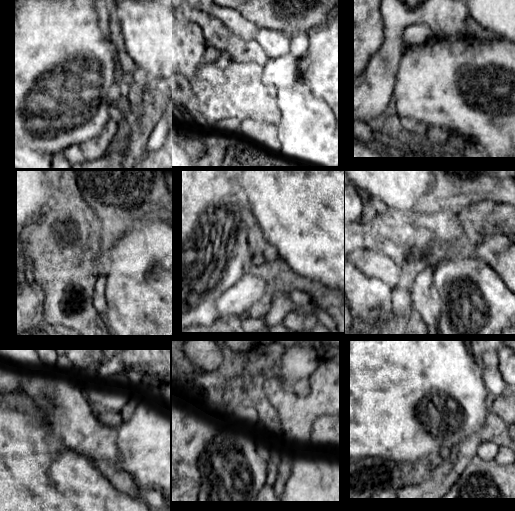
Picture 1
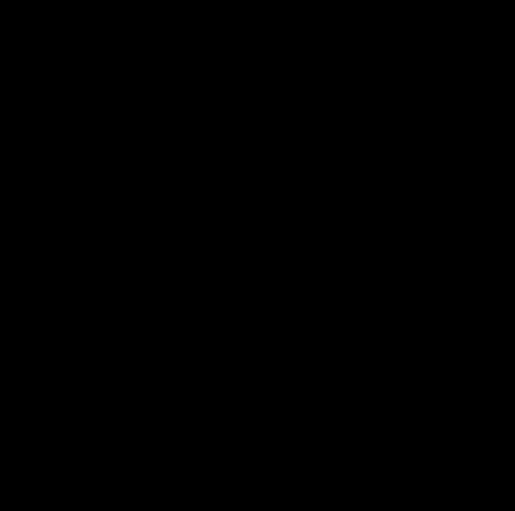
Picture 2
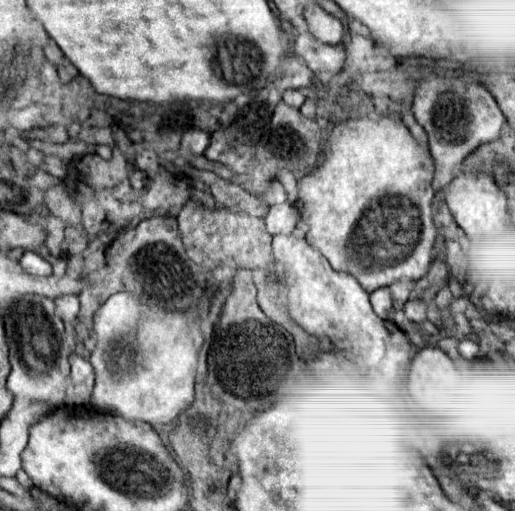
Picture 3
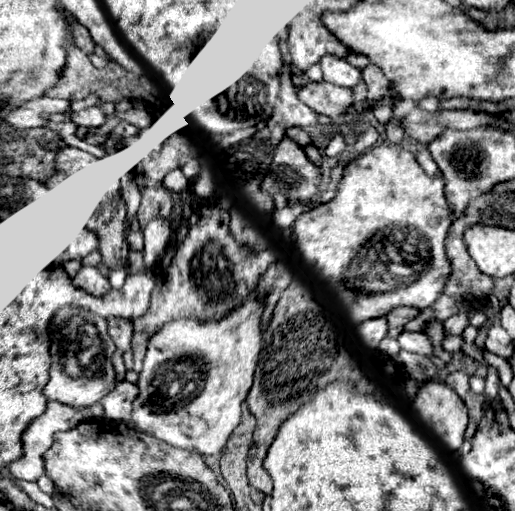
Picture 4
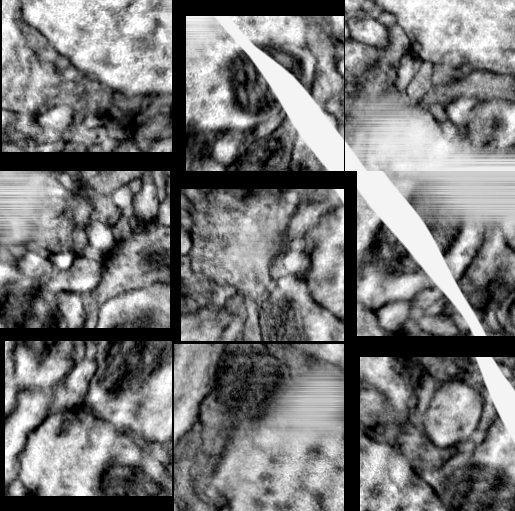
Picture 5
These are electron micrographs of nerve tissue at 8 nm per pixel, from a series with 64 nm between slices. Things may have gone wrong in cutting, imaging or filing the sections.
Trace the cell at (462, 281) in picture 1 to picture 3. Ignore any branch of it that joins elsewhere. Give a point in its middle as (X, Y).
(459, 117)

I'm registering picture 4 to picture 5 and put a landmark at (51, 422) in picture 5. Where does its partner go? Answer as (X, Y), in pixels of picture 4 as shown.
(87, 428)

